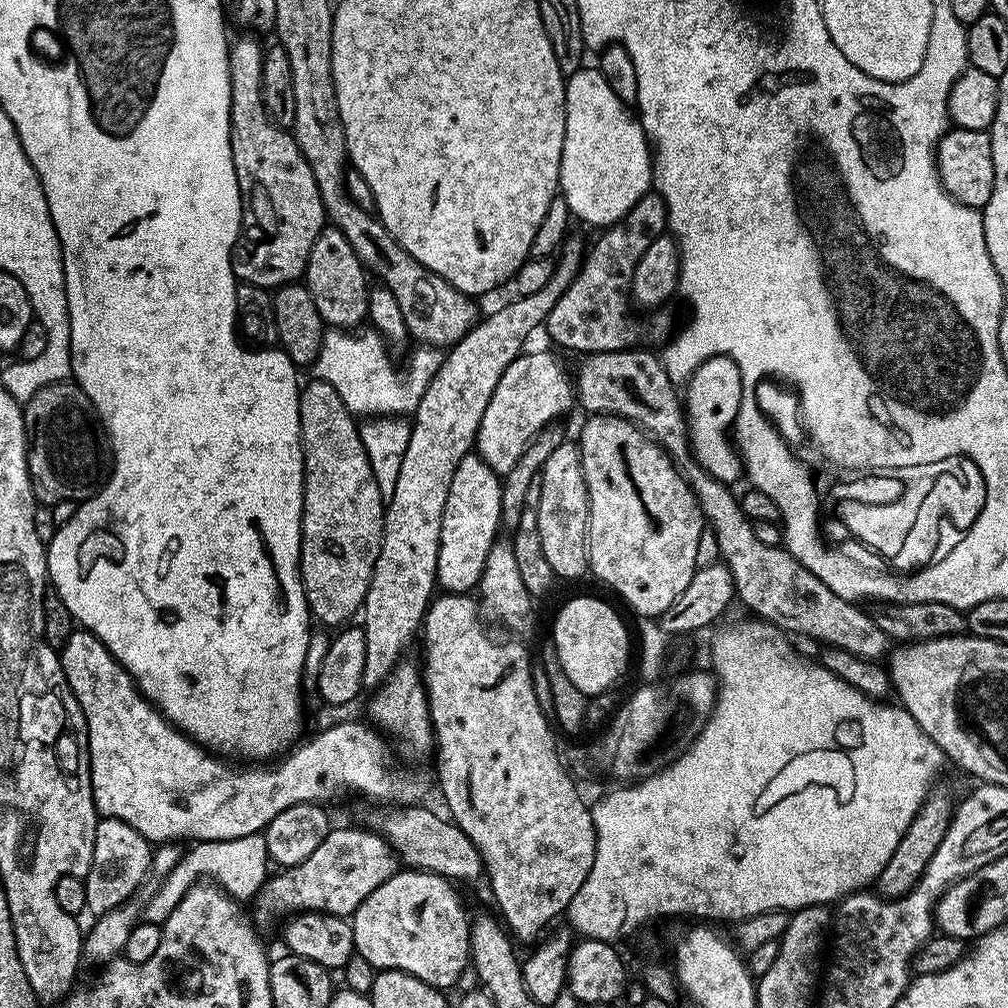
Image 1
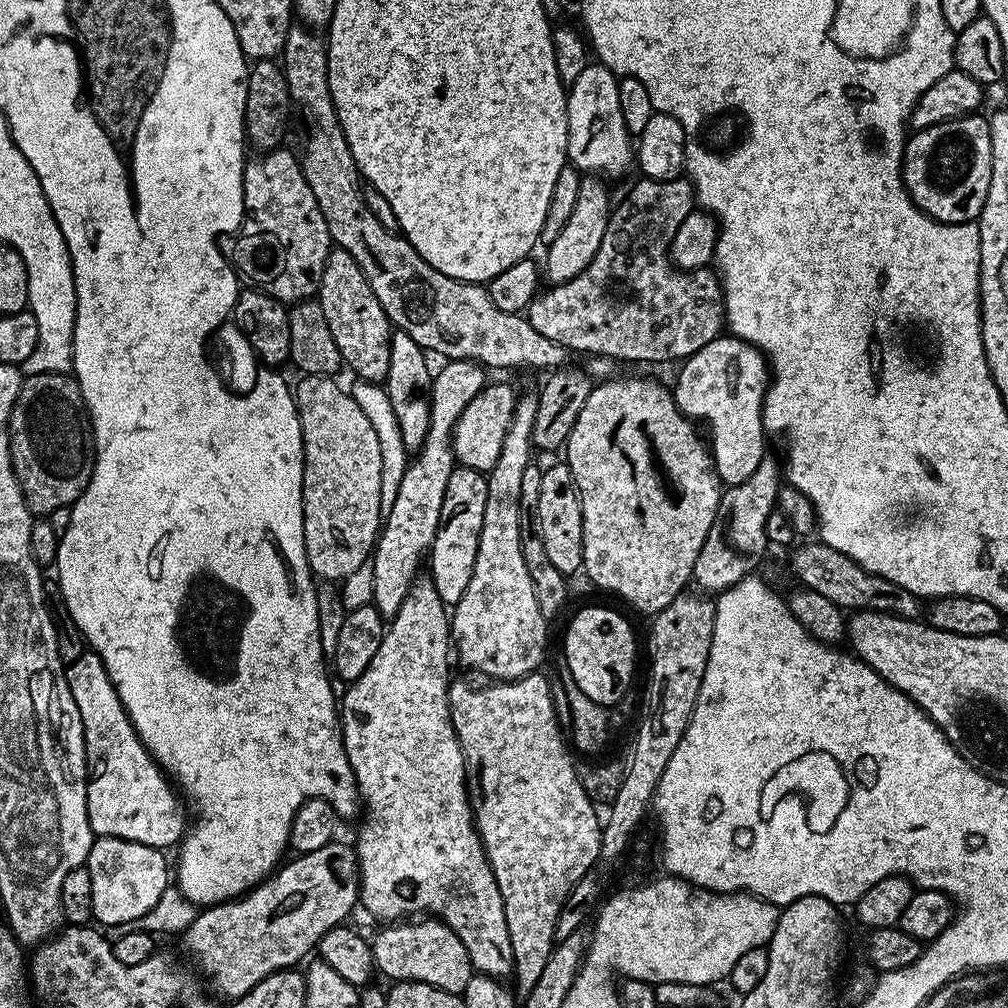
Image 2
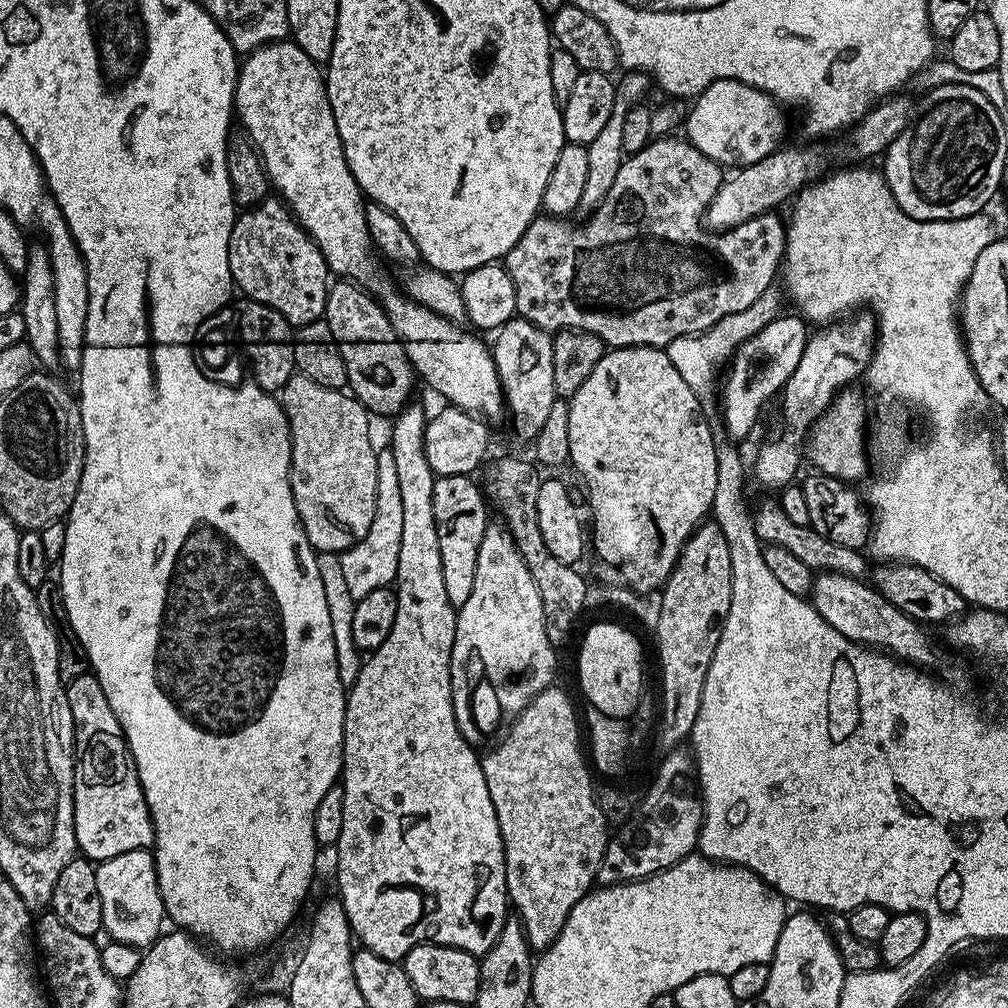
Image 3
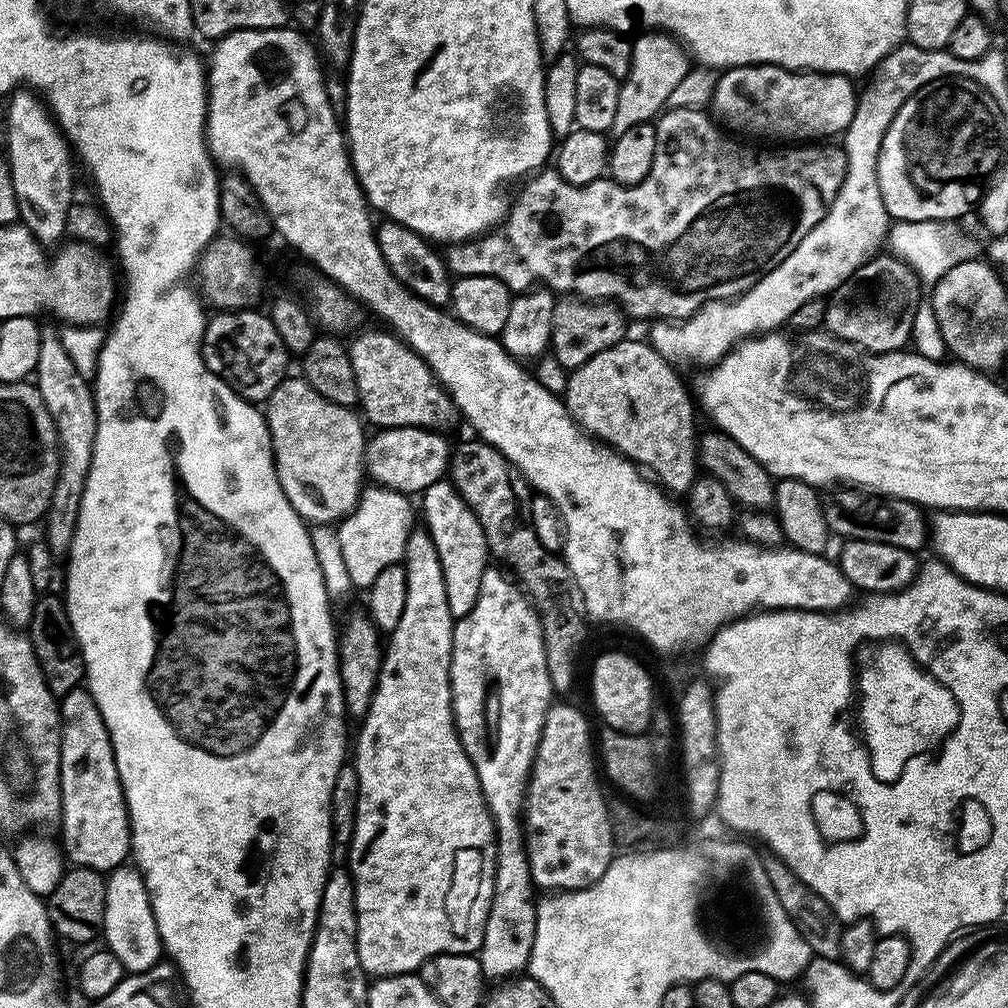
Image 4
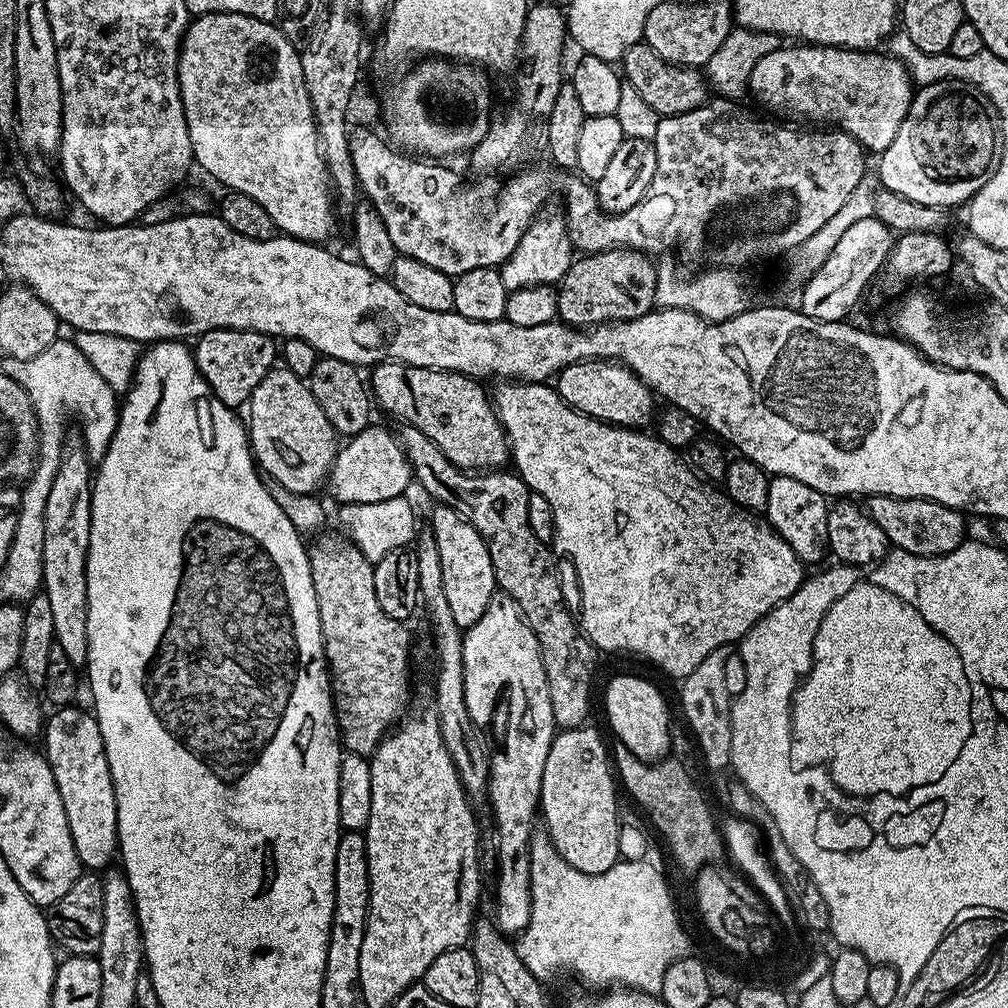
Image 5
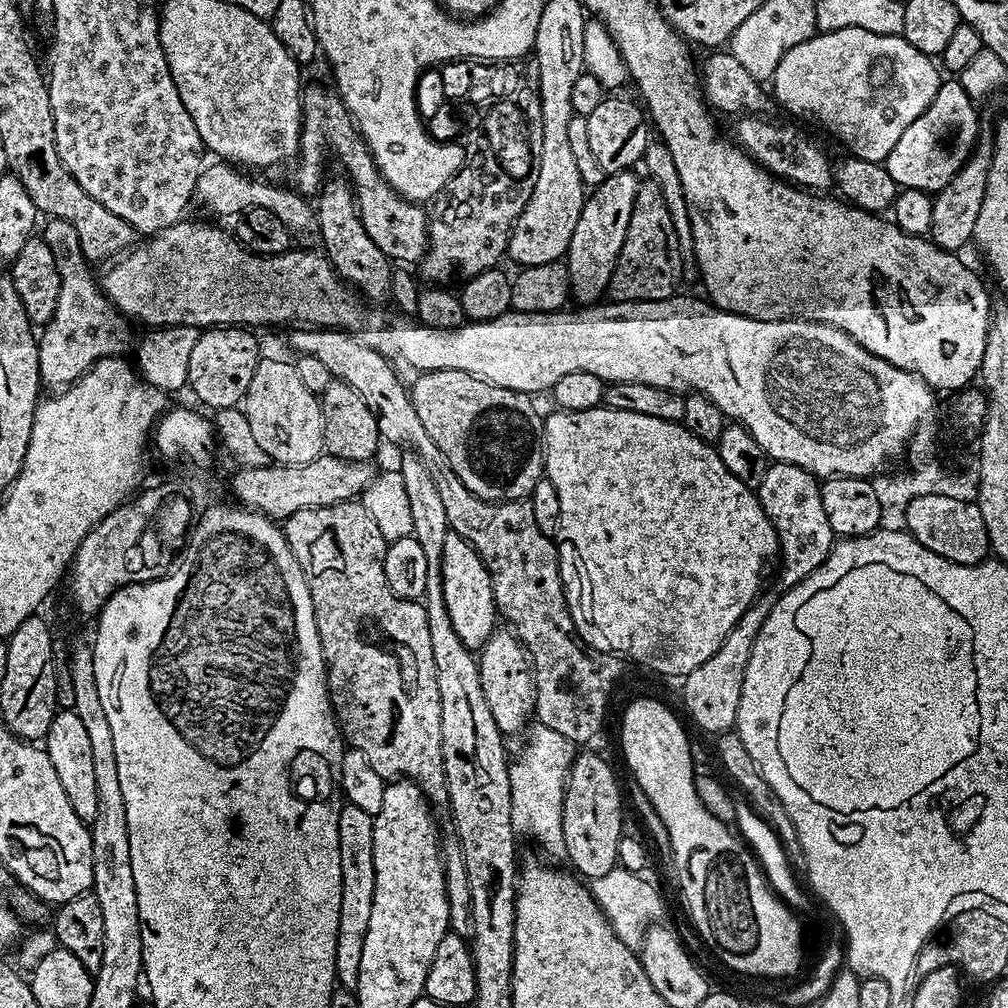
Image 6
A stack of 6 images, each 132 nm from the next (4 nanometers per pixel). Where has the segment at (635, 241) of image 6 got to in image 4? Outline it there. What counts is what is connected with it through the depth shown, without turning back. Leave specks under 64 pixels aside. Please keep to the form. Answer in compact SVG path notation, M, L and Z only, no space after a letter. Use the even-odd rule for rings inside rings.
M583 298L557 299L552 306L550 356L553 356L565 370L580 368L594 354L625 339L624 320L626 321L625 313L611 302L597 302Z

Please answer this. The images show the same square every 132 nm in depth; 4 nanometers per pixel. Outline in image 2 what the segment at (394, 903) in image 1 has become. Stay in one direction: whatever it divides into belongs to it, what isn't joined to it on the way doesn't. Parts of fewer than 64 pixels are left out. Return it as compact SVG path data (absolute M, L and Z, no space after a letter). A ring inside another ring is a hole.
M416 918L381 928L384 929L370 940L372 963L379 975L381 972L389 976L392 982L422 982L447 992L463 993L474 975L474 969L466 946L462 946L462 938L458 938L450 926L435 918Z

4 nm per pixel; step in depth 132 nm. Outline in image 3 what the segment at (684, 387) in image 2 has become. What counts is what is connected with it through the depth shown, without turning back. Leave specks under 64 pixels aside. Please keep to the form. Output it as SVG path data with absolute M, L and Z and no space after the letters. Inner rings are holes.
M781 314L766 326L744 340L742 346L736 348L727 367L726 380L722 382L720 392L720 414L723 414L723 427L729 437L736 442L746 437L754 428L762 410L762 406L783 389L784 384L797 369L802 354L805 353L806 342L810 335L807 321L798 314Z

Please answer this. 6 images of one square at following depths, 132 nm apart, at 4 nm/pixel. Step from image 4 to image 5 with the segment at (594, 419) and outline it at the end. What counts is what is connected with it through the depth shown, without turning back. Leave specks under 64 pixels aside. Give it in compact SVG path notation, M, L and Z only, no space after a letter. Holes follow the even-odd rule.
M583 360L574 362L570 366L562 369L554 380L556 393L565 400L565 402L575 410L586 414L595 420L601 420L607 424L619 424L621 428L638 428L643 429L648 423L653 423L654 413L657 411L657 397L651 388L644 384L632 371L614 360Z

